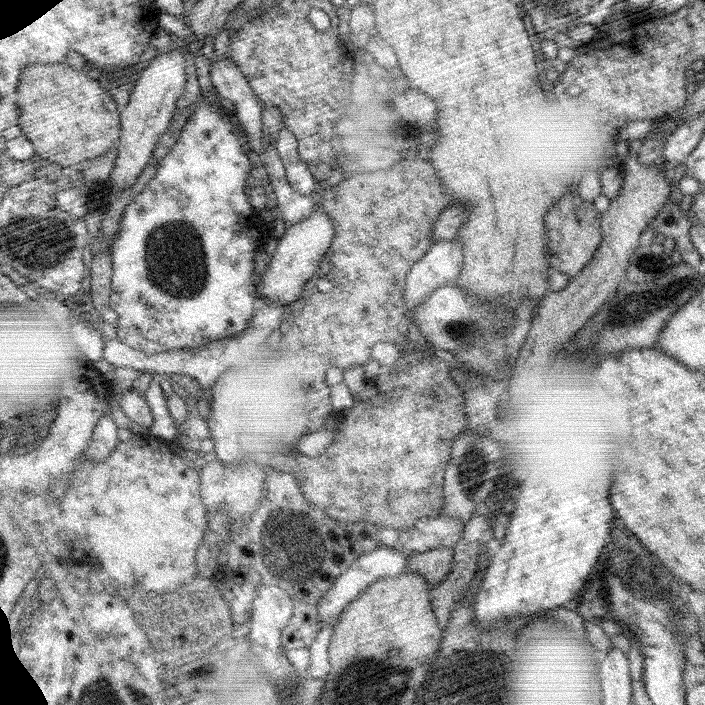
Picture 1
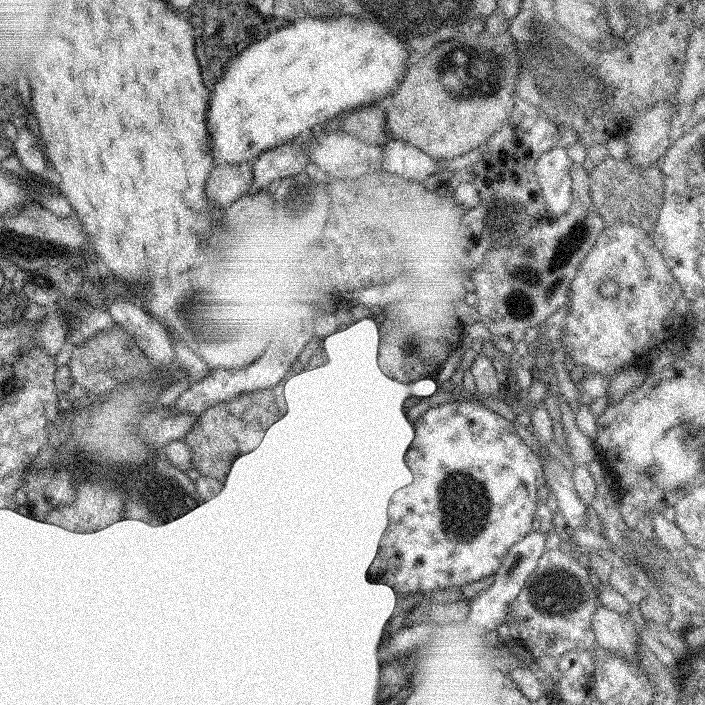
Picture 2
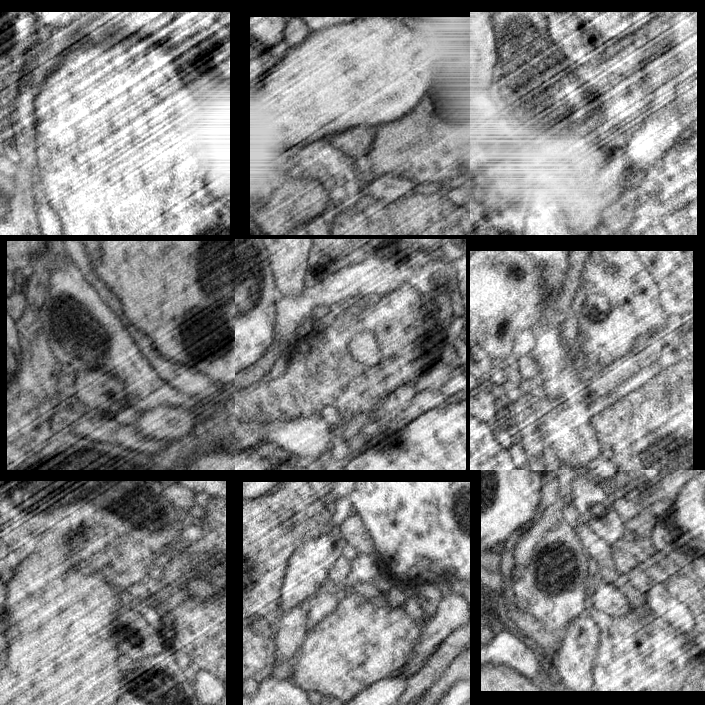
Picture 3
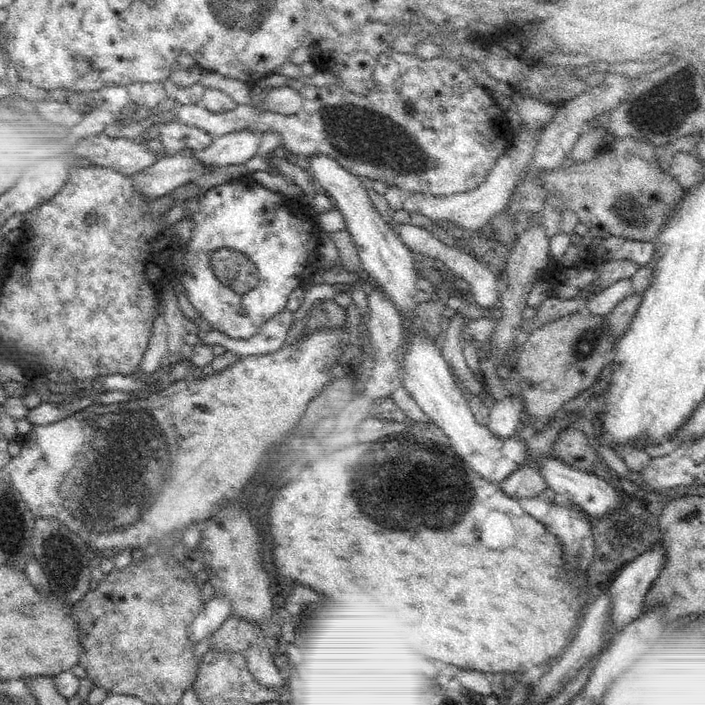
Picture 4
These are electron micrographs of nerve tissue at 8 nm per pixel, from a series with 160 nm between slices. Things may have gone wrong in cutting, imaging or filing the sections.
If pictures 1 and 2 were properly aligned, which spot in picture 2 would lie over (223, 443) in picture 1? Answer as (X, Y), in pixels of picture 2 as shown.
(510, 339)

